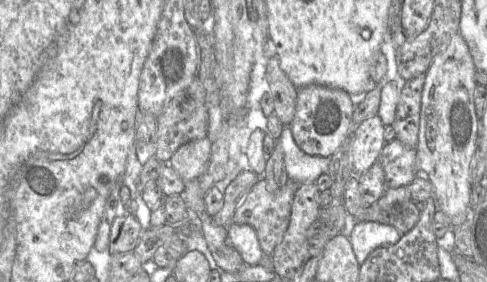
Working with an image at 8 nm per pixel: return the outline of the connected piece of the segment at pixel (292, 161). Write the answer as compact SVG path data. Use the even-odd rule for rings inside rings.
M284 126L279 141L283 150L284 164L290 181L299 185L303 183L313 183L320 174L327 173L330 157L311 156L301 151L293 139L289 126Z

